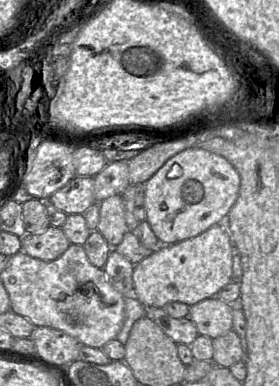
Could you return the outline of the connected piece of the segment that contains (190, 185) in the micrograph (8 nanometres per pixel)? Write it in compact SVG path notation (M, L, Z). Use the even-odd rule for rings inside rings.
M188 148L171 157L145 184L146 221L160 245L194 238L223 222L238 198L240 176L224 157L201 148Z

